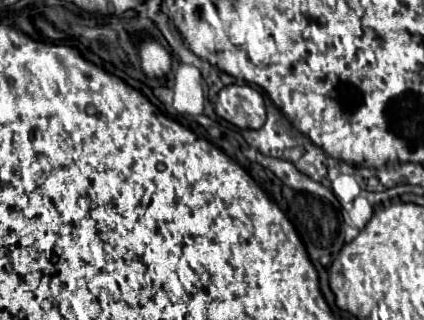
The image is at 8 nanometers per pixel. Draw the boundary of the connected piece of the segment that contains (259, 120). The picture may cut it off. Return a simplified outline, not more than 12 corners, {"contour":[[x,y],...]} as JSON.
{"contour":[[249,85],[219,91],[215,113],[239,129],[265,123],[265,103]]}

